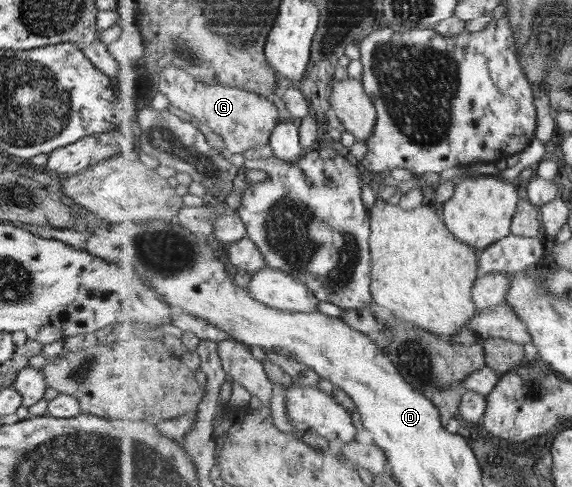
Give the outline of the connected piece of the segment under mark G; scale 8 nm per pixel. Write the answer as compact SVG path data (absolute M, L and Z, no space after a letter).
M170 66L159 75L158 89L170 103L193 116L206 125L214 134L220 136L225 148L233 153L244 153L246 149L269 145L274 129L280 125L282 118L278 115L278 107L261 95L239 87L203 84L192 75L184 75L184 71Z

